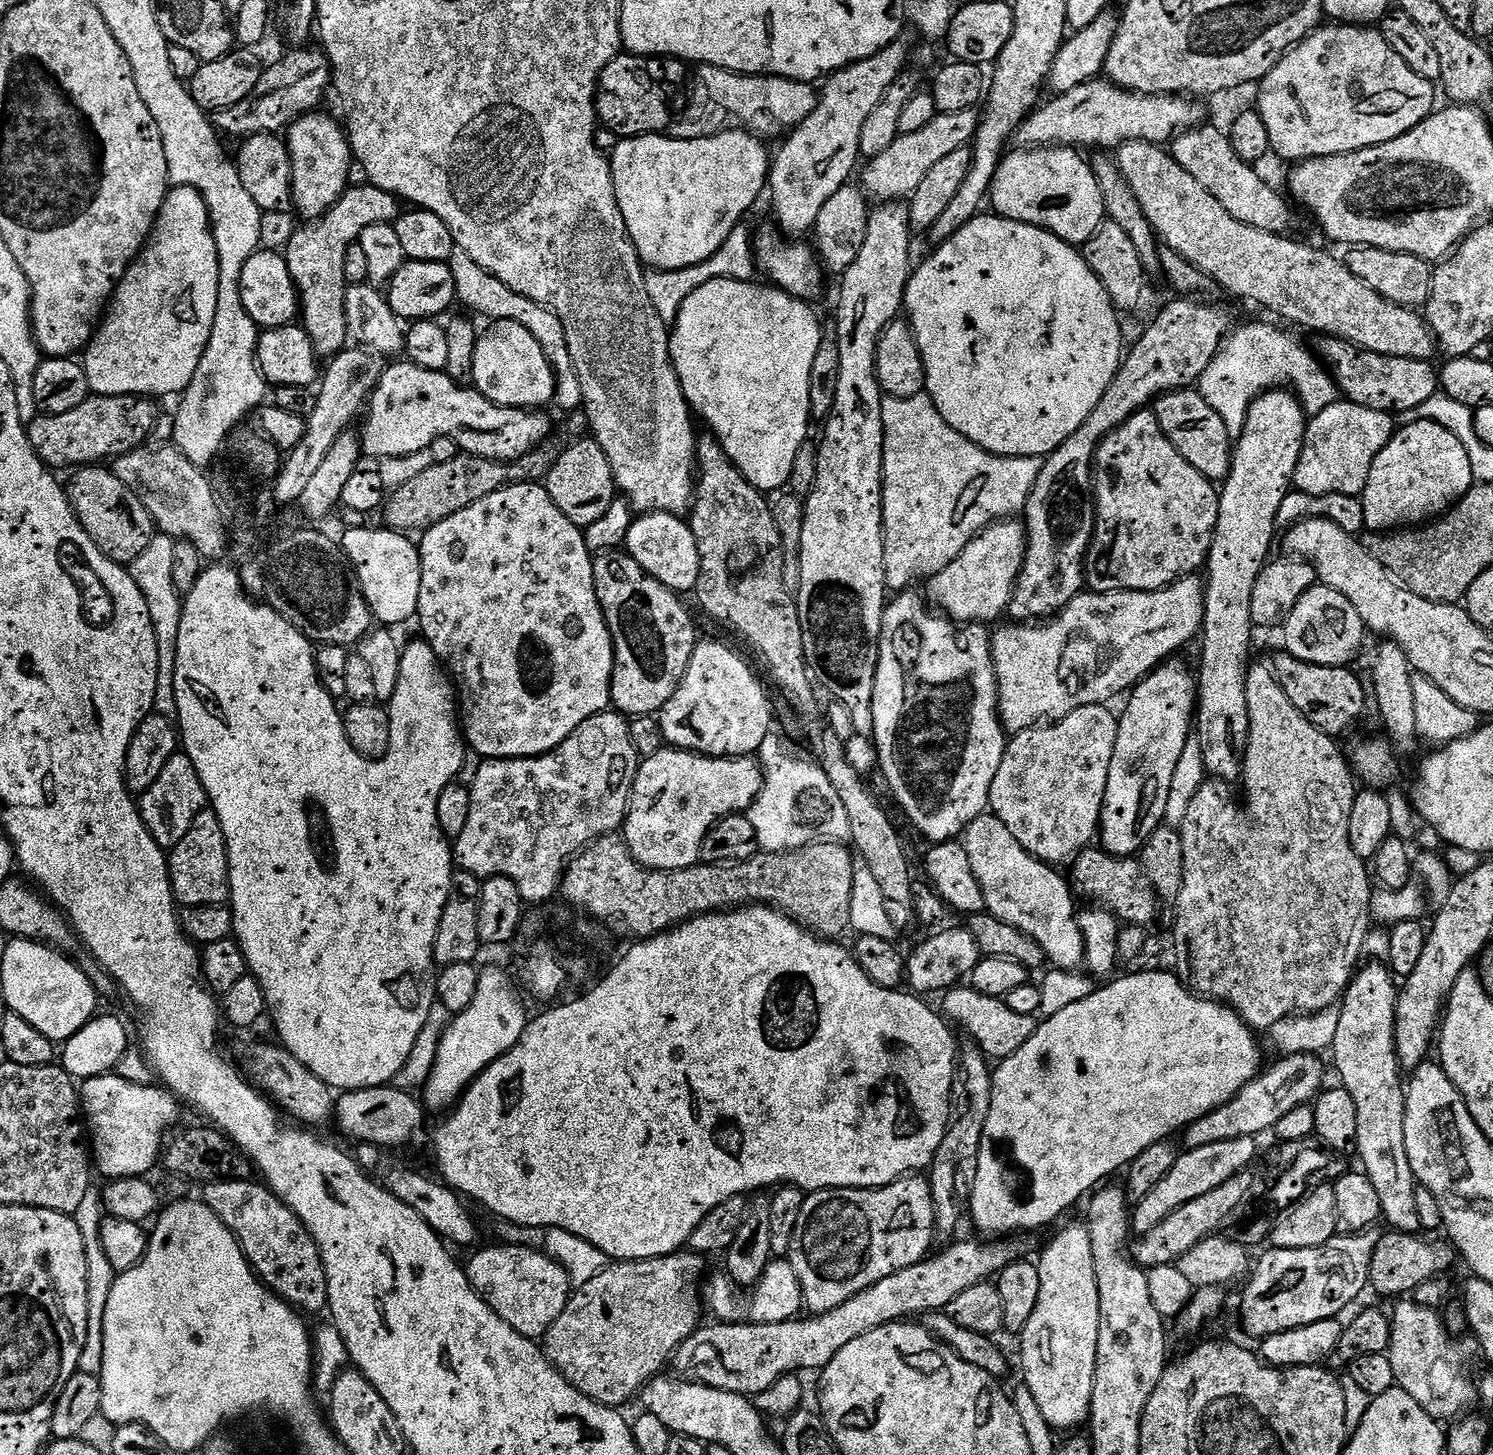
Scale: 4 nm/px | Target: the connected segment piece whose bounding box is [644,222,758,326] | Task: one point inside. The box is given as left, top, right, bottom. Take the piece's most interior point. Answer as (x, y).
(736, 259)

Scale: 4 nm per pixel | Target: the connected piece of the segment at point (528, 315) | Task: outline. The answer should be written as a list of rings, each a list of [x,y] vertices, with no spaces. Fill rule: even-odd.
[[[459,250],[453,252],[450,267],[454,274],[457,301],[461,305],[464,303],[470,311],[485,316],[485,321],[509,320],[518,322],[518,326],[526,326],[526,330],[530,330],[530,334],[538,338],[538,346],[542,346],[542,354],[546,354],[552,367],[556,379],[555,407],[560,407],[564,414],[581,411],[584,407],[582,382],[578,382],[578,370],[574,370],[574,361],[570,358],[570,346],[566,346],[566,330],[562,330],[562,322],[558,314],[545,308],[543,304],[535,304],[530,298],[510,290],[510,286],[498,282],[498,278],[482,270],[482,266],[478,266],[478,262],[470,258],[470,254]]]

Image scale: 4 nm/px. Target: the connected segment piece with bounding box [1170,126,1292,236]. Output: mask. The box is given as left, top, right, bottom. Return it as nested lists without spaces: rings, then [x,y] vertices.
[[[1201,126],[1189,128],[1171,141],[1172,157],[1191,174],[1204,189],[1210,190],[1214,198],[1230,218],[1238,218],[1238,222],[1246,222],[1246,226],[1254,226],[1258,230],[1266,230],[1275,236],[1287,233],[1292,224],[1292,214],[1288,210],[1289,201],[1279,196],[1262,177],[1256,173],[1253,165],[1242,162],[1238,154],[1234,154],[1234,146],[1230,146],[1227,131]]]

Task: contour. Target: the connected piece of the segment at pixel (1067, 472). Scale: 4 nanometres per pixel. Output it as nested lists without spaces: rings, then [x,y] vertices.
[[[1172,298],[1168,305],[1161,310],[1156,316],[1156,321],[1151,325],[1150,323],[1145,327],[1142,338],[1139,342],[1131,345],[1131,348],[1125,353],[1121,361],[1120,368],[1112,379],[1110,386],[1106,390],[1106,394],[1099,399],[1098,406],[1090,414],[1090,418],[1086,420],[1070,436],[1066,438],[1066,442],[1062,442],[1062,446],[1058,446],[1058,450],[1053,452],[1051,456],[1045,459],[1042,466],[1042,474],[1038,474],[1038,482],[1034,482],[1034,490],[1030,494],[1030,498],[1026,502],[1024,511],[1022,513],[1022,523],[1028,534],[1028,549],[1024,552],[1024,568],[1020,571],[1020,576],[1016,579],[1016,585],[1012,591],[1012,597],[1008,603],[1007,615],[1013,616],[1013,621],[1016,622],[1044,622],[1053,616],[1057,616],[1075,596],[1079,596],[1081,592],[1085,591],[1086,581],[1084,578],[1084,562],[1088,558],[1088,548],[1092,544],[1092,535],[1096,529],[1096,510],[1094,507],[1094,465],[1096,462],[1096,451],[1100,445],[1101,440],[1111,433],[1117,426],[1122,425],[1134,413],[1143,411],[1148,405],[1160,399],[1166,392],[1175,392],[1181,388],[1192,388],[1193,385],[1199,381],[1200,376],[1206,370],[1206,366],[1210,366],[1210,362],[1214,358],[1214,354],[1218,354],[1221,344],[1224,343],[1226,337],[1229,335],[1230,327],[1228,328],[1228,312],[1224,308],[1215,308],[1212,304],[1199,304],[1199,299],[1196,298]]]

